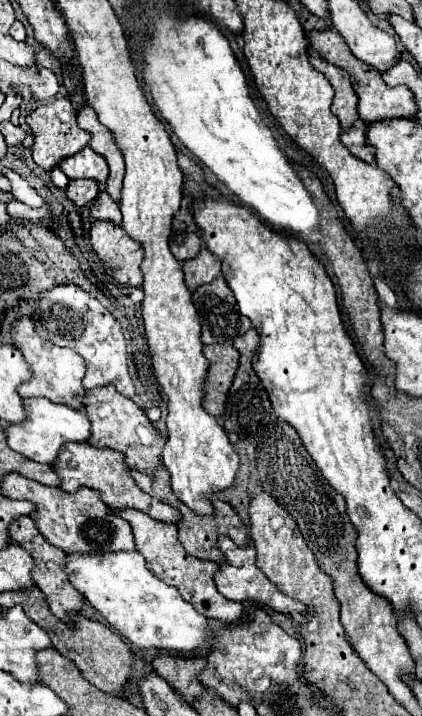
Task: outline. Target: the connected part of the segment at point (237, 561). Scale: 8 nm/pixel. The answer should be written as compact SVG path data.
M220 536L218 540L218 546L220 550L224 552L226 556L226 562L220 564L220 572L216 574L216 588L222 592L222 596L226 596L228 600L234 600L234 602L256 602L256 604L266 604L270 606L272 610L280 612L280 614L292 614L292 616L304 616L308 606L294 600L294 598L288 598L286 594L282 594L270 580L268 576L256 566L256 550L252 546L236 546L230 538L226 536Z

